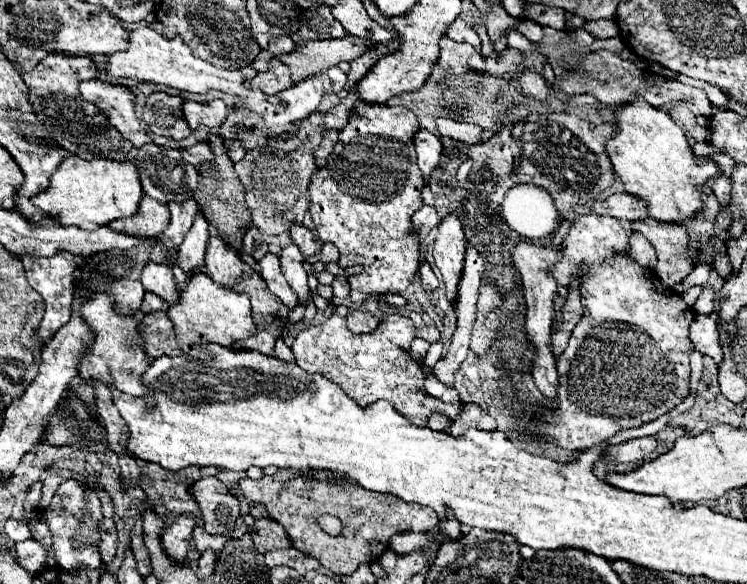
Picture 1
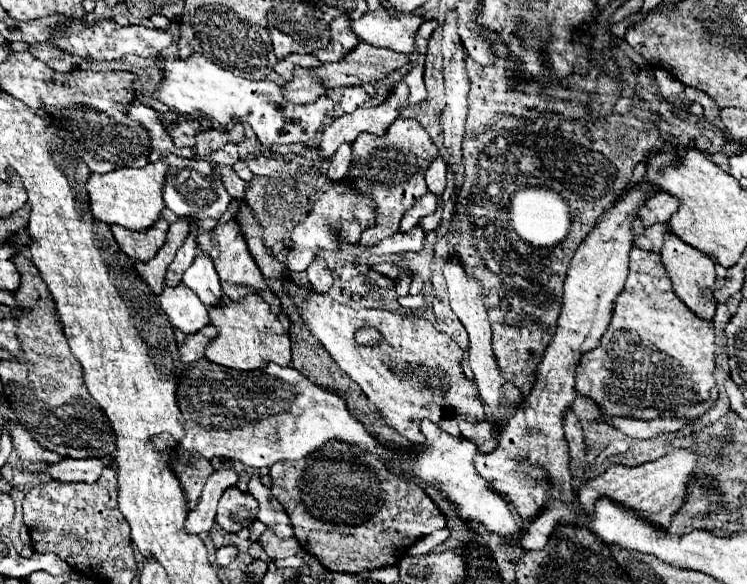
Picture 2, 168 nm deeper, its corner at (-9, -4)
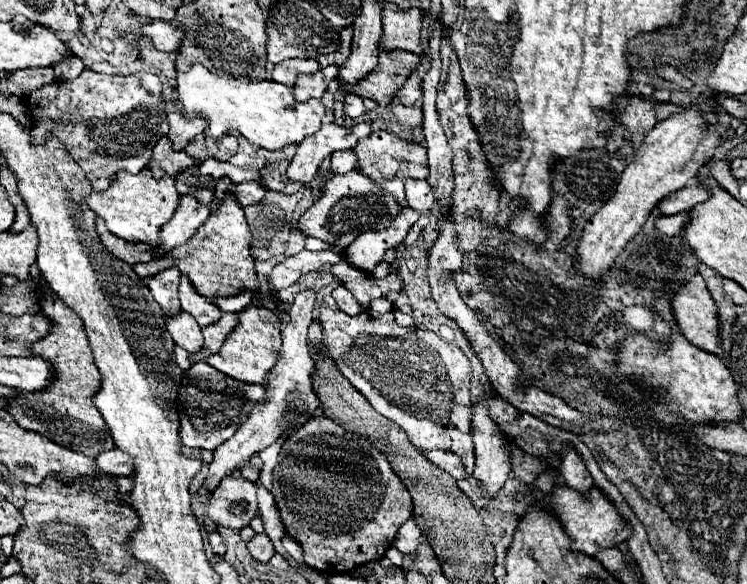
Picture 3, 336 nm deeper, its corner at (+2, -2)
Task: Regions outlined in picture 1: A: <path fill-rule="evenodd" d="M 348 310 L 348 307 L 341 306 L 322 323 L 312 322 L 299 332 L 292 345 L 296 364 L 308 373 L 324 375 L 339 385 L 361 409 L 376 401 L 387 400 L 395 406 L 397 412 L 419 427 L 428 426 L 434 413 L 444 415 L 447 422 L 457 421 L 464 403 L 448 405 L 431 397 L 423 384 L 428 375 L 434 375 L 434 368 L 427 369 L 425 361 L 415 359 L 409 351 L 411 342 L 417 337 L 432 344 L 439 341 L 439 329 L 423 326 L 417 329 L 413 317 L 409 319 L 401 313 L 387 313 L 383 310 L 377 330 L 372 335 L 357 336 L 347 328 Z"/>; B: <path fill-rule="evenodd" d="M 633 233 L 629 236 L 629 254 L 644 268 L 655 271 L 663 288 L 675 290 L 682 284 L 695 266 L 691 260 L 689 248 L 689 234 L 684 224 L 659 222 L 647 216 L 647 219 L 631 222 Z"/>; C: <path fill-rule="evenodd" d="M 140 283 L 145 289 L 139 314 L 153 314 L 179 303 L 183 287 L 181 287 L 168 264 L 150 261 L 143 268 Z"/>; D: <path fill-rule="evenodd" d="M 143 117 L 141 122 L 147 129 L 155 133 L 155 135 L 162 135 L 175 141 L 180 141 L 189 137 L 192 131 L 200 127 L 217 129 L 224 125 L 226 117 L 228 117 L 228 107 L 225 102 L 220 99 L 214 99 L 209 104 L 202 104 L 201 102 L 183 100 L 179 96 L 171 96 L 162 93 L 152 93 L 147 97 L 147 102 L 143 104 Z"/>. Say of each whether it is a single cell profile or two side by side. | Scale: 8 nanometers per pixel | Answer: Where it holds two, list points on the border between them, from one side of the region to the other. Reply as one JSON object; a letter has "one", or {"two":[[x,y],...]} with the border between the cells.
{"A":"one","B":{"two":[[633,232],[638,231],[655,251],[654,269]]},"C":{"two":[[145,292],[147,290],[156,294],[162,300],[165,308]]},"D":{"two":[[184,101],[182,103],[182,116],[192,130]]}}

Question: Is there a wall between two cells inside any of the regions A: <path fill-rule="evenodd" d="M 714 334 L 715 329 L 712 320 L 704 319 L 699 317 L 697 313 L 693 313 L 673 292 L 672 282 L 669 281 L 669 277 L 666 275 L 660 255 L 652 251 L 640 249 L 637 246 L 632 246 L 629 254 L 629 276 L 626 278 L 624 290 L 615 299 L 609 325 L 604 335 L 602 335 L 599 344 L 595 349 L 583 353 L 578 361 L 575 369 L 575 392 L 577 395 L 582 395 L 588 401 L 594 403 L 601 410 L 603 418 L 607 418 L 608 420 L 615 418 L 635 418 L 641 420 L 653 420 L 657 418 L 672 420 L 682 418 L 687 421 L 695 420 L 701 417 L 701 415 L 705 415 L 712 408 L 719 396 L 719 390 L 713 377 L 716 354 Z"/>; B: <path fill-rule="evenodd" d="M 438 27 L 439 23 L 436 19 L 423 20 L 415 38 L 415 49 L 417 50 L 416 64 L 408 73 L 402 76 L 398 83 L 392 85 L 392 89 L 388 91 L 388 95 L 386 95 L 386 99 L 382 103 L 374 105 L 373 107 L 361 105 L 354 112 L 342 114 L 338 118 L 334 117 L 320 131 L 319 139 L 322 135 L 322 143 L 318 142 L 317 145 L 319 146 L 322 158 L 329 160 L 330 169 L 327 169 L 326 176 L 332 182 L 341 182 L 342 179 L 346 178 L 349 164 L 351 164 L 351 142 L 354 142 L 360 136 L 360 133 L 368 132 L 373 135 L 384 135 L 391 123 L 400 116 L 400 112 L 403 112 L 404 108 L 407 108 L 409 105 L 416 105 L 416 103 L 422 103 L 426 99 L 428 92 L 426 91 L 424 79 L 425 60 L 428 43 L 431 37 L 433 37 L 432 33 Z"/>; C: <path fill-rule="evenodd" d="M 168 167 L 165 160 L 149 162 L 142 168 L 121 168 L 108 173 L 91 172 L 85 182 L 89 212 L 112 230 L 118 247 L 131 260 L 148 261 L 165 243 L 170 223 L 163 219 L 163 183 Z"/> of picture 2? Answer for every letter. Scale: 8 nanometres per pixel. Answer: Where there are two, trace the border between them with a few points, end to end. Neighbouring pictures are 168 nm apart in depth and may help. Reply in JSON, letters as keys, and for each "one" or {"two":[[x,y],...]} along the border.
{"A":"one","B":{"two":[[350,144],[348,142],[342,143],[329,159]]},"C":{"two":[[161,216],[150,226],[139,231],[115,223],[109,226]]}}

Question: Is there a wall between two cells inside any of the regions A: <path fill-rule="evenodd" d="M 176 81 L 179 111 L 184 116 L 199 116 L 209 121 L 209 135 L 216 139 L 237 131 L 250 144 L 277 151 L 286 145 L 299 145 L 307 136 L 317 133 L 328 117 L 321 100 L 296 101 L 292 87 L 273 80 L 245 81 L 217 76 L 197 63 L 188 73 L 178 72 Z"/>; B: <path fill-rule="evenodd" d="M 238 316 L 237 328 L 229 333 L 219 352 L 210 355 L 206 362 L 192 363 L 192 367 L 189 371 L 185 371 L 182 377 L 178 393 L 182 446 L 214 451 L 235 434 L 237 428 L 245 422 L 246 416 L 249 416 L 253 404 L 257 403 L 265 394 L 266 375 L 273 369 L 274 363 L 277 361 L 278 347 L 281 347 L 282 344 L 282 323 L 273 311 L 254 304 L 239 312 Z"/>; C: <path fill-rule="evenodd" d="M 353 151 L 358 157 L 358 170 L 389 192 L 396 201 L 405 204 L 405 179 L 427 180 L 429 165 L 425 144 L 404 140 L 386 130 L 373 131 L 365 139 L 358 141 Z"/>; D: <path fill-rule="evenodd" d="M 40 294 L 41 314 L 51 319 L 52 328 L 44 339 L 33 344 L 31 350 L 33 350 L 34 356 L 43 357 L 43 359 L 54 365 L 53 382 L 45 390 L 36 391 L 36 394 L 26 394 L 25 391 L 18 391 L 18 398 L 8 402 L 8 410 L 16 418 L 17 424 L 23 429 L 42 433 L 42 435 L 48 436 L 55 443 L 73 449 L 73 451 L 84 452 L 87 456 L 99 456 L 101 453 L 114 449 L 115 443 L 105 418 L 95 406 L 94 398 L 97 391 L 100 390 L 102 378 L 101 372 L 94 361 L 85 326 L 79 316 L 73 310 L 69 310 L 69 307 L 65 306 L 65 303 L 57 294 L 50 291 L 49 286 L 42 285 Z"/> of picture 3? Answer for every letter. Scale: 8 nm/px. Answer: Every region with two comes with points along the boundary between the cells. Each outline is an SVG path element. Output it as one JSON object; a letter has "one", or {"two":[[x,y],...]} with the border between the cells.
{"A":"one","B":{"two":[[205,362],[208,362],[222,373],[242,382],[263,385]]},"C":"one","D":"one"}

